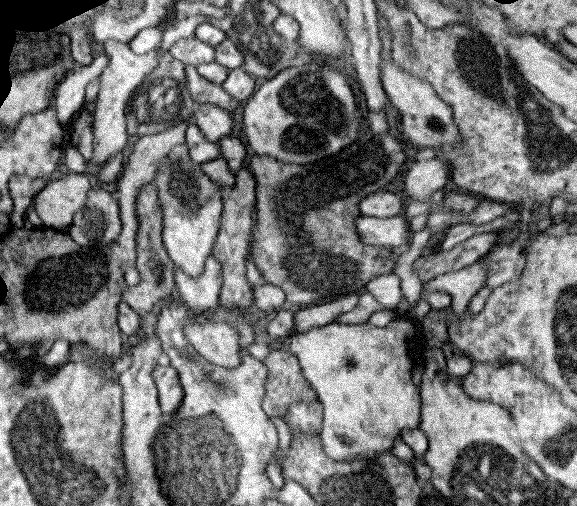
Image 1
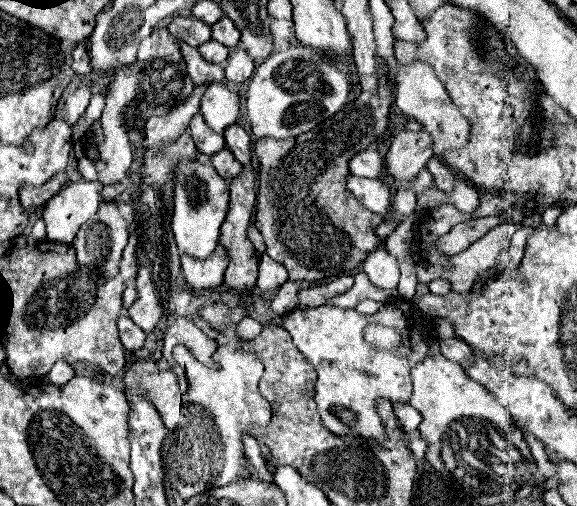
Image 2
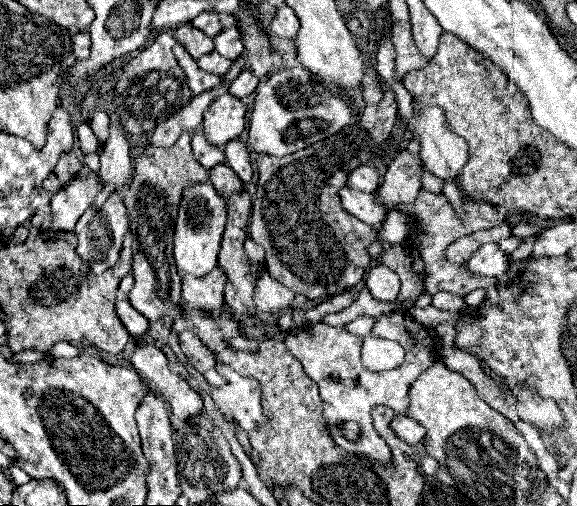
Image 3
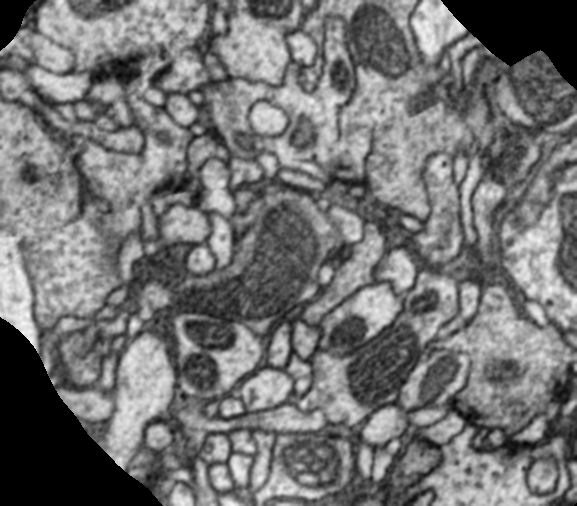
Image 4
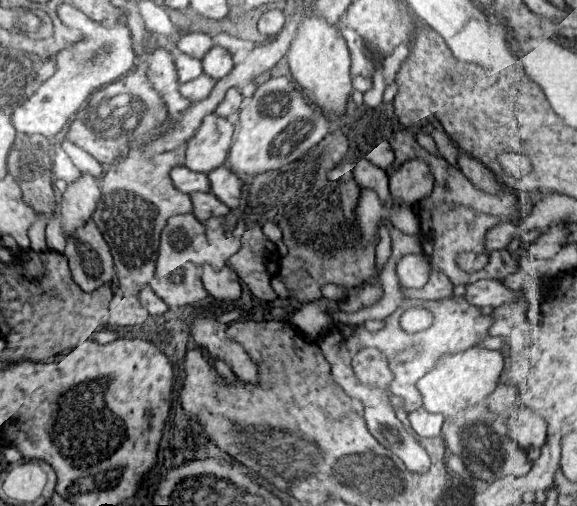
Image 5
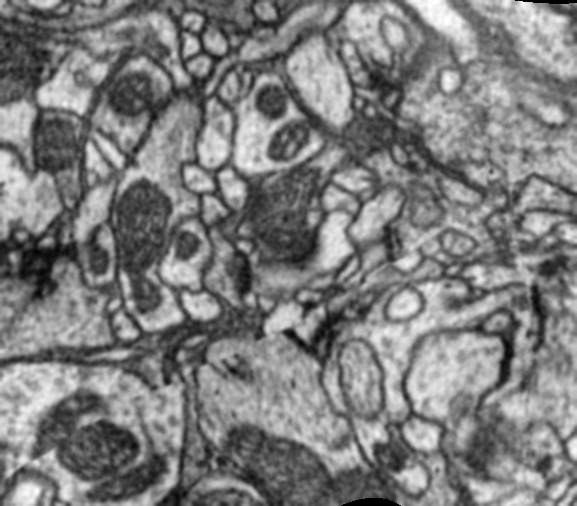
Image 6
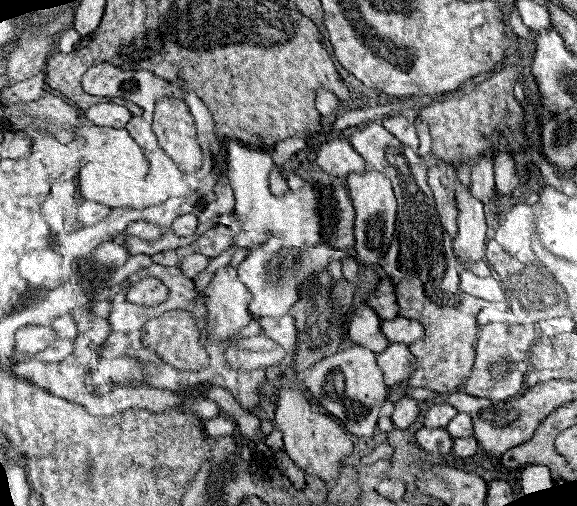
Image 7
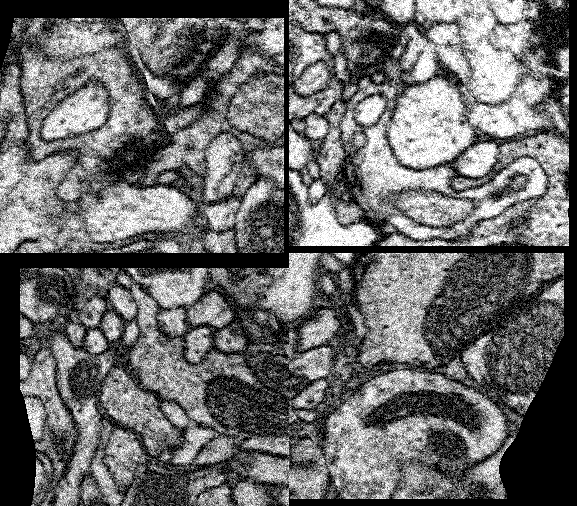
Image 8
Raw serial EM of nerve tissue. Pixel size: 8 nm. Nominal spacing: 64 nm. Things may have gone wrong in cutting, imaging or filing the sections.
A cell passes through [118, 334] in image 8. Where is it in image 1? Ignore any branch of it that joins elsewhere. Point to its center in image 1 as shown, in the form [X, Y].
[215, 73]

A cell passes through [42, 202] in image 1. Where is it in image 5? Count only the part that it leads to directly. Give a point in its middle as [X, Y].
[37, 234]

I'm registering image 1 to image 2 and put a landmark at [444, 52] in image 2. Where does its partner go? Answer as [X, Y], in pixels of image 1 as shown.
[444, 77]

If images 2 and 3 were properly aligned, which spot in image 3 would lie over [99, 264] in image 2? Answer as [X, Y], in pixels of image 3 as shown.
[97, 251]

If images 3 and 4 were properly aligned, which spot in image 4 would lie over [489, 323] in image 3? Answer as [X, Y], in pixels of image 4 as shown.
[169, 68]

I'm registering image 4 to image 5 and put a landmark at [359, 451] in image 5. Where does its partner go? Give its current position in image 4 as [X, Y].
[374, 71]

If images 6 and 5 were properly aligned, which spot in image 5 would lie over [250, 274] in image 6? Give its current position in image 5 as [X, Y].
[277, 260]

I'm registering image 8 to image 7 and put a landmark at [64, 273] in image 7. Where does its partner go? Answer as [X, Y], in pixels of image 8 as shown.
[381, 22]

